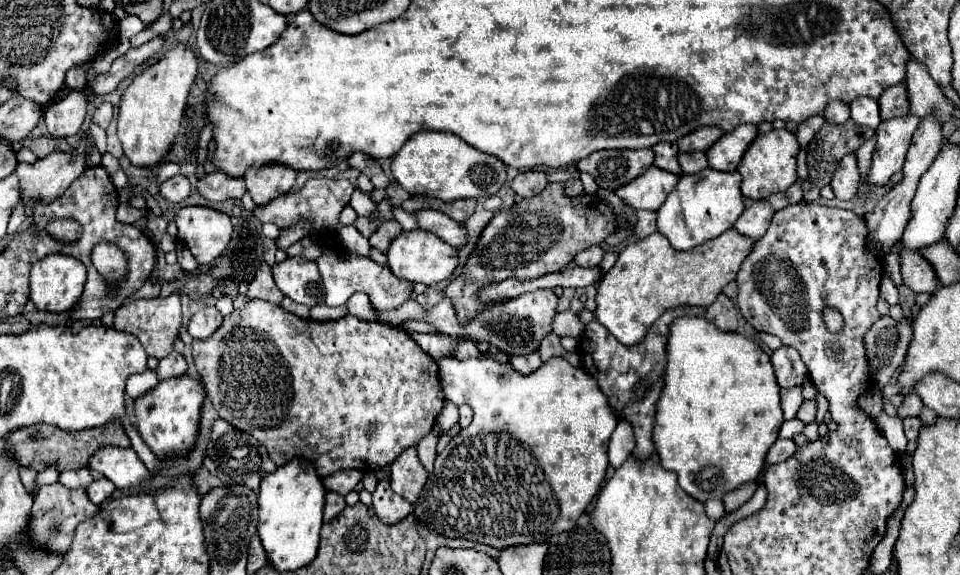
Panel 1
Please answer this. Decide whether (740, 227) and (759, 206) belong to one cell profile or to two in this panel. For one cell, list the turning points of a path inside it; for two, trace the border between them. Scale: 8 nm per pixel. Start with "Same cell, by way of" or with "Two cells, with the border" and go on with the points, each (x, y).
Same cell, by way of (756, 222)

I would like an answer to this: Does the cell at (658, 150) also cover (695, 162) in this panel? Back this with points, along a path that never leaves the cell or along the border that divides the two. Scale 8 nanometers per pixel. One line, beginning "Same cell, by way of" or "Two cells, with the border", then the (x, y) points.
Two cells, with the border (680, 153), (678, 154), (678, 158), (681, 160), (682, 174)

